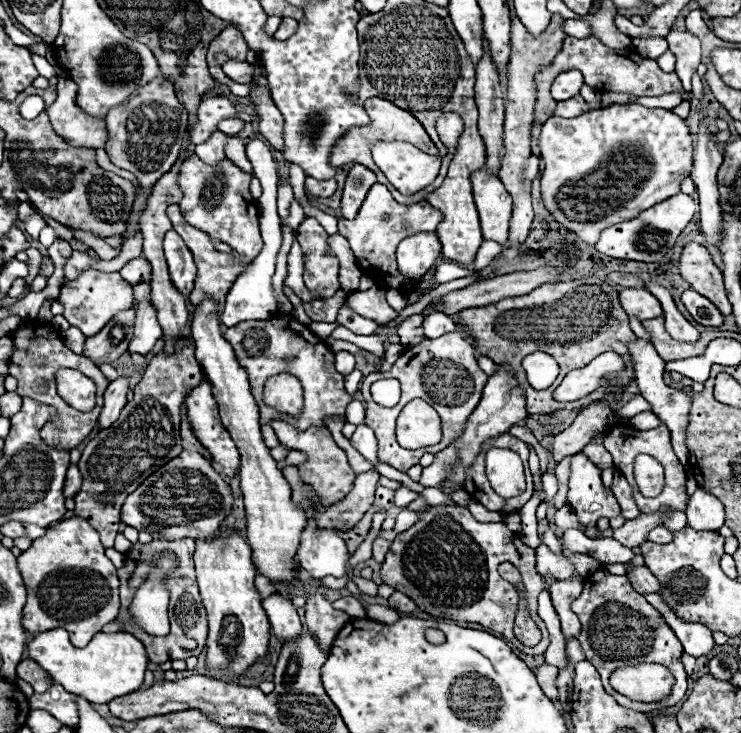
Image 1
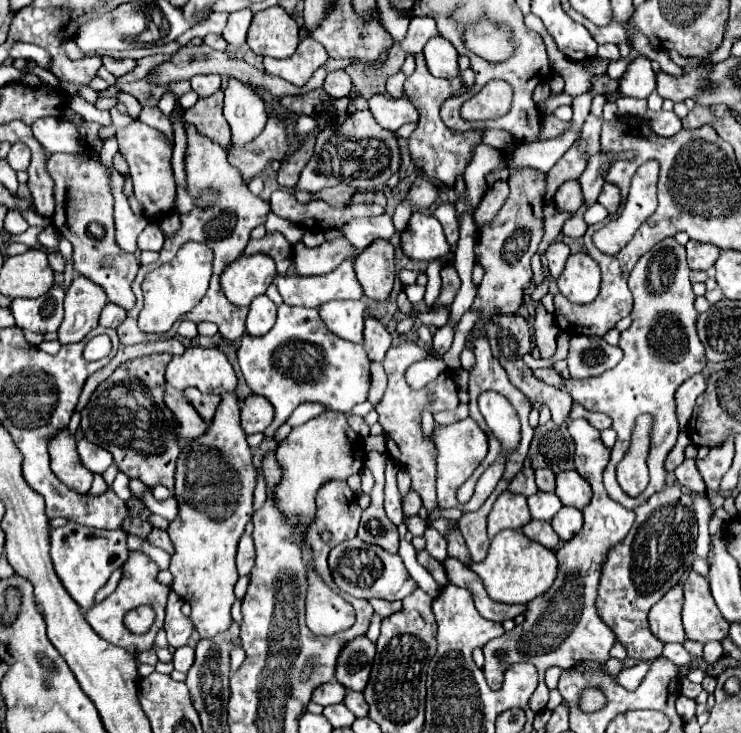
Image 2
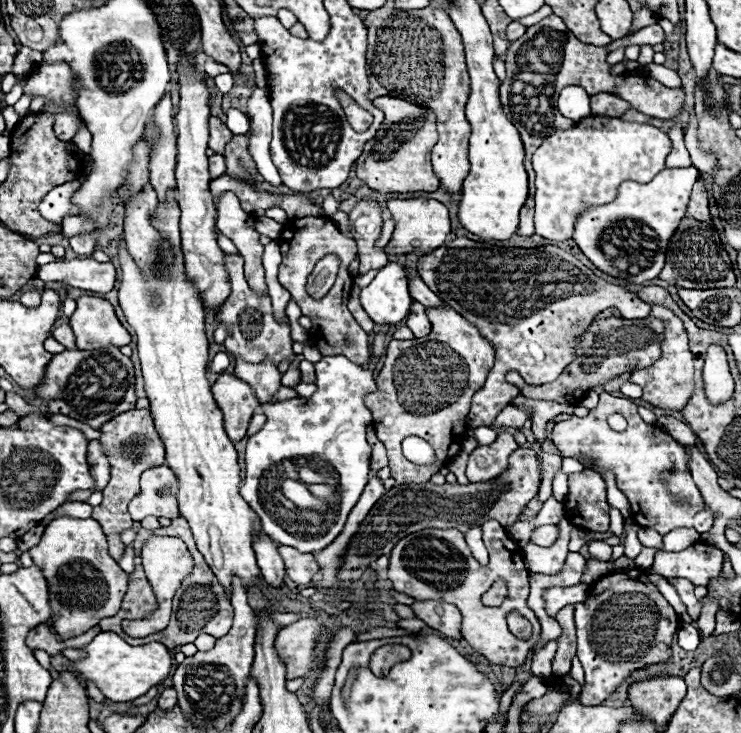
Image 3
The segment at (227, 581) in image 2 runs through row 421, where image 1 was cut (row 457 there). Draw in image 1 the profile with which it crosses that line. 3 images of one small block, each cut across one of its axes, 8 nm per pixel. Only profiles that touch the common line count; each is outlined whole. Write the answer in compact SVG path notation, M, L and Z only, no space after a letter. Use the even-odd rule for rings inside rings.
M202 382L200 386L192 388L186 398L186 410L196 436L206 446L206 450L210 450L212 460L222 466L228 478L232 478L240 466L240 454L237 447L234 447L235 443L232 442L230 434L220 422L218 406L212 398L208 382Z

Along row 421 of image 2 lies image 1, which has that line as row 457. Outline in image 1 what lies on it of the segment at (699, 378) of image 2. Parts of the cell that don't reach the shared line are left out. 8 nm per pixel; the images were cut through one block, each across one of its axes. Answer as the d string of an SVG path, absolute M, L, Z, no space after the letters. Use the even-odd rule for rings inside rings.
M638 338L636 342L630 344L630 356L632 356L632 364L634 364L634 370L636 370L636 382L638 382L638 388L640 388L642 398L652 406L652 412L660 418L660 422L662 422L664 426L668 426L668 430L670 430L670 434L672 434L672 448L674 448L676 456L680 458L680 462L686 466L688 460L690 460L690 452L688 452L688 446L686 446L688 412L690 412L690 404L692 404L692 394L701 392L704 388L703 384L695 383L689 393L678 392L678 390L666 386L664 380L662 380L666 362L656 354L654 346L648 344L648 342L642 340L642 338Z

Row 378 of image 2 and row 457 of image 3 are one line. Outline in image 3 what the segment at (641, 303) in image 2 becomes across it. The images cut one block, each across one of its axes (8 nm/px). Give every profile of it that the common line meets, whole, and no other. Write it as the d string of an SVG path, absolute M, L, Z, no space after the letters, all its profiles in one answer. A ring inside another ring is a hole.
M604 392L600 394L598 406L590 410L586 418L572 416L570 420L556 422L552 430L554 446L564 458L584 456L590 464L612 470L616 486L630 500L632 518L640 526L656 528L660 534L668 534L674 528L690 528L694 514L704 510L706 504L688 472L688 452L658 426L646 424L636 408L632 400ZM612 414L622 414L626 418L628 428L624 432L616 432L608 426L608 416Z

